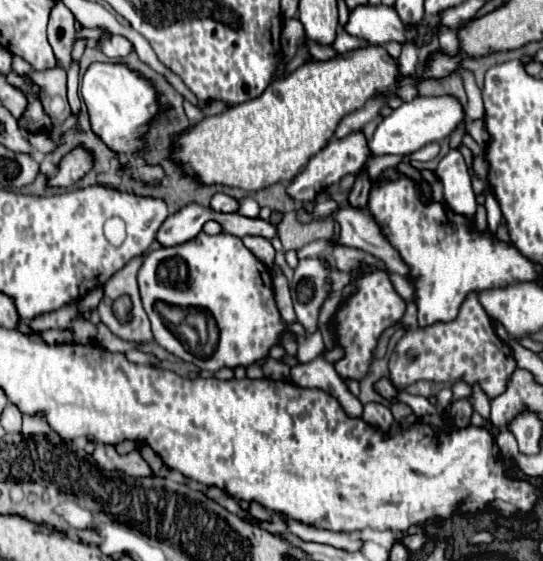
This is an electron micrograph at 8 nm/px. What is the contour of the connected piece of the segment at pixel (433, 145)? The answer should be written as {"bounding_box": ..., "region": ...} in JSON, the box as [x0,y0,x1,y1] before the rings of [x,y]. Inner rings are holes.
{"bounding_box":[410,142,440,162],"region":[[[430,142],[428,146],[420,148],[420,150],[418,150],[418,154],[411,154],[410,159],[427,162],[435,158],[438,155],[438,152],[440,152],[440,144],[438,144],[438,142]]]}

